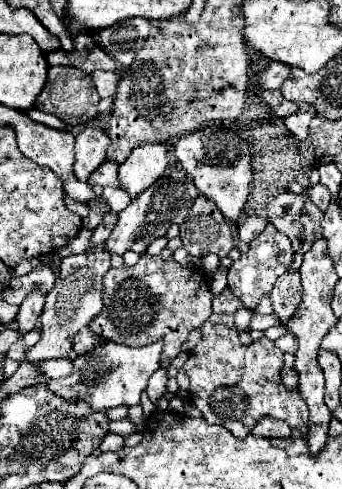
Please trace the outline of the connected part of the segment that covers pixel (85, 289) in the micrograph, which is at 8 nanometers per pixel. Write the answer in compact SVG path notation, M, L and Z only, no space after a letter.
M97 246L93 248L93 252L89 250L83 254L71 254L61 260L61 274L57 276L55 286L47 294L45 308L39 316L41 340L25 352L27 362L33 364L39 376L45 376L45 372L41 370L41 362L53 360L53 358L67 358L69 352L73 350L71 336L75 336L83 326L87 326L101 312L103 308L101 280L109 270L109 256L111 254L105 250L105 246Z

